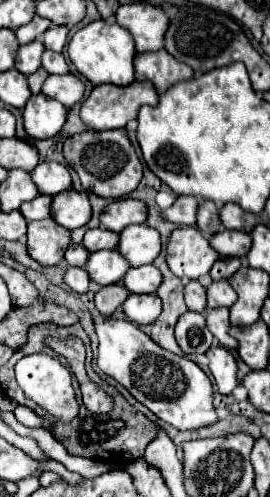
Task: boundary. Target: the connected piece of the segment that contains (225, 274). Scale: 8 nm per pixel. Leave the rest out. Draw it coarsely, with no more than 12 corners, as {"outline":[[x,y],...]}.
{"outline":[[219,258],[209,276],[229,280],[239,268],[239,258]]}

